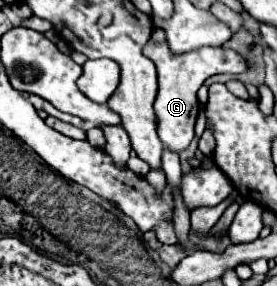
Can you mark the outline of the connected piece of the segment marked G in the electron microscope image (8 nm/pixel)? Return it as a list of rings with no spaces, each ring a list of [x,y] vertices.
[[[148,42],[144,46],[144,54],[156,64],[158,68],[158,96],[154,102],[154,112],[156,112],[156,128],[158,128],[158,138],[162,144],[180,154],[186,150],[194,138],[194,122],[200,111],[200,103],[197,98],[198,88],[204,84],[206,78],[214,74],[240,74],[244,72],[250,64],[236,54],[234,50],[224,50],[224,48],[198,48],[194,52],[186,52],[182,56],[174,56],[168,50],[168,44],[154,44]]]

